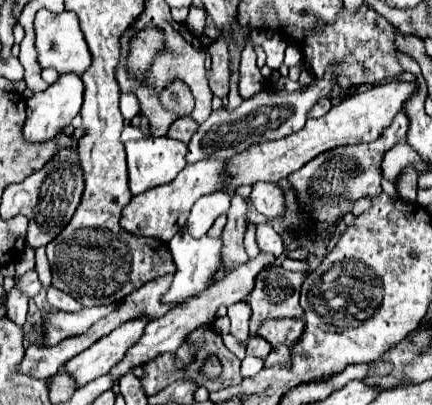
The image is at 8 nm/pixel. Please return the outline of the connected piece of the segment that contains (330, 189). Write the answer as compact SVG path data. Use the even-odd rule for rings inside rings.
M396 114L392 124L374 142L328 150L326 154L320 154L310 164L306 164L302 170L296 170L294 174L288 176L304 210L310 212L314 218L314 240L328 238L334 232L336 220L342 218L342 214L350 212L352 204L358 198L364 198L366 194L378 194L378 190L382 190L380 162L394 144L404 140L406 140L406 114Z

